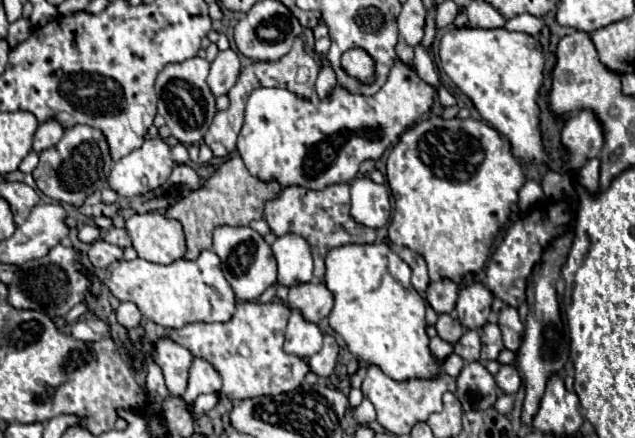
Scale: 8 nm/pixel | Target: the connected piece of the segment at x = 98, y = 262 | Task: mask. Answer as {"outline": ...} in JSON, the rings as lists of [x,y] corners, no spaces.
{"outline":[[[98,239],[98,241],[94,241],[90,245],[88,257],[90,257],[90,263],[94,267],[108,267],[110,263],[122,259],[122,249],[116,247],[116,245],[112,245],[112,243],[106,243],[106,241]]]}

